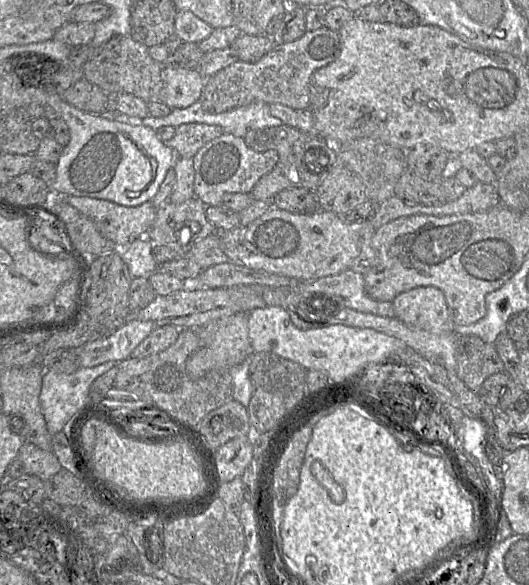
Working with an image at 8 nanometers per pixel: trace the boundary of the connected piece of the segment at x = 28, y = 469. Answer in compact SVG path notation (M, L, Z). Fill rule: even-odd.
M24 442L18 452L25 468L25 474L47 481L57 474L62 466L52 450L44 450L30 442Z

